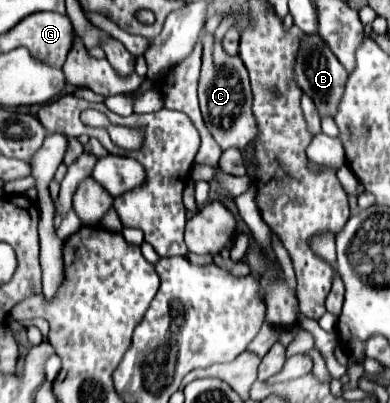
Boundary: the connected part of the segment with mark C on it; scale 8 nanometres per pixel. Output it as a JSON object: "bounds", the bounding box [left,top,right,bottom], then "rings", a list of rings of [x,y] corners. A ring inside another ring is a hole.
{"bounds":[198,34,258,150],"rings":[[[212,34],[202,36],[204,54],[202,54],[202,72],[198,82],[198,98],[204,122],[220,144],[222,150],[244,148],[250,140],[258,136],[258,124],[252,112],[252,90],[248,82],[248,70],[240,58],[230,58],[224,54],[222,44],[214,42]]]}

